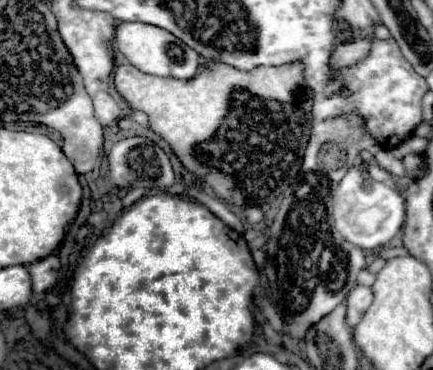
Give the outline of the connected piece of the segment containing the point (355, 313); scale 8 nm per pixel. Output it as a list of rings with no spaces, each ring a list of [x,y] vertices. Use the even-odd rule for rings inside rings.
[[[356,285],[354,291],[350,291],[348,299],[346,299],[346,307],[348,307],[348,315],[346,315],[346,321],[350,327],[356,327],[362,319],[362,315],[366,313],[366,309],[370,307],[374,295],[370,291],[370,287],[366,285]]]

